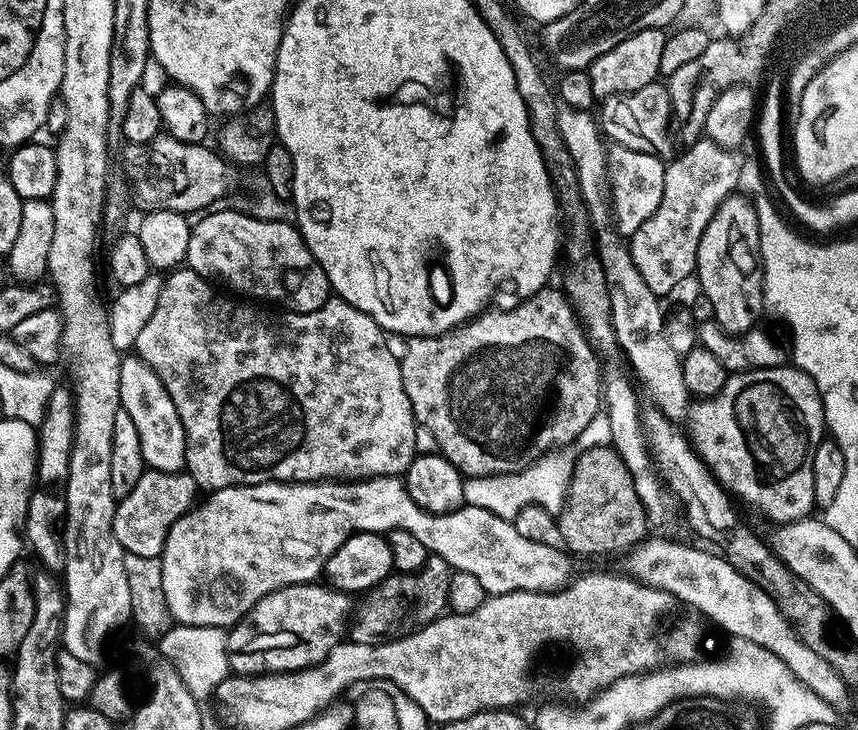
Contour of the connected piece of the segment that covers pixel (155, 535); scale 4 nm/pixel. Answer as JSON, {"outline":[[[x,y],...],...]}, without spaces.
{"outline":[[[146,470],[138,478],[138,486],[130,494],[119,497],[114,514],[114,534],[125,553],[144,558],[161,557],[164,554],[170,530],[178,518],[182,518],[197,503],[198,485],[191,472],[158,472]]]}

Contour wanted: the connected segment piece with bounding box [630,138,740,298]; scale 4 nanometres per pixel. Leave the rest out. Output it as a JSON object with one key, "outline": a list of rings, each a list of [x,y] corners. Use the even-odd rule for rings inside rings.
{"outline":[[[701,138],[683,151],[680,157],[677,155],[671,161],[673,164],[665,167],[664,193],[658,210],[630,237],[634,264],[646,278],[650,290],[661,298],[667,298],[687,276],[695,273],[698,244],[702,242],[710,220],[740,184],[740,160],[733,149]]]}

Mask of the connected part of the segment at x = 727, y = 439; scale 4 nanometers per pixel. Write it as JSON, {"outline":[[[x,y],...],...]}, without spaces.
{"outline":[[[783,366],[738,372],[729,375],[723,391],[717,396],[701,399],[697,404],[700,405],[694,408],[696,425],[691,432],[694,447],[721,484],[779,524],[803,520],[811,513],[808,512],[811,508],[817,507],[814,498],[814,454],[826,438],[824,404],[815,381],[803,370]]]}

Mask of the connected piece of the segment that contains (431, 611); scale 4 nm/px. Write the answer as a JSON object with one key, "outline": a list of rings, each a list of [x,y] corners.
{"outline":[[[439,558],[411,574],[388,576],[371,589],[370,597],[373,599],[365,608],[355,613],[354,623],[350,628],[351,643],[382,644],[386,640],[401,640],[409,629],[424,628],[445,615],[446,605],[449,603],[449,579],[448,563]]]}

